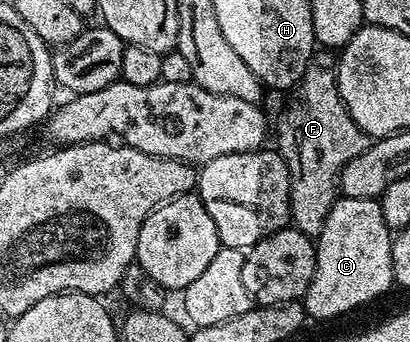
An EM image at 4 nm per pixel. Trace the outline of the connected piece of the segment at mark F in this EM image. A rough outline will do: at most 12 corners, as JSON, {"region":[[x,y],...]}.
{"region":[[315,56],[274,135],[290,223],[319,237],[370,137]]}

